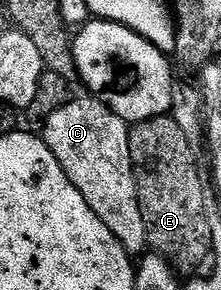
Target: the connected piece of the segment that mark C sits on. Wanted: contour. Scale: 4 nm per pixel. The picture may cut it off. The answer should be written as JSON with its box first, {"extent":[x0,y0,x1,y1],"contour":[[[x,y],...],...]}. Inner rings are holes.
{"extent":[43,96,147,256],"contour":[[[92,96],[74,97],[55,116],[45,121],[43,137],[47,148],[59,160],[63,172],[79,188],[83,200],[91,204],[91,212],[111,228],[115,240],[131,256],[146,253],[147,224],[143,224],[143,212],[137,195],[137,181],[129,147],[130,123],[124,122],[109,106]]]}

